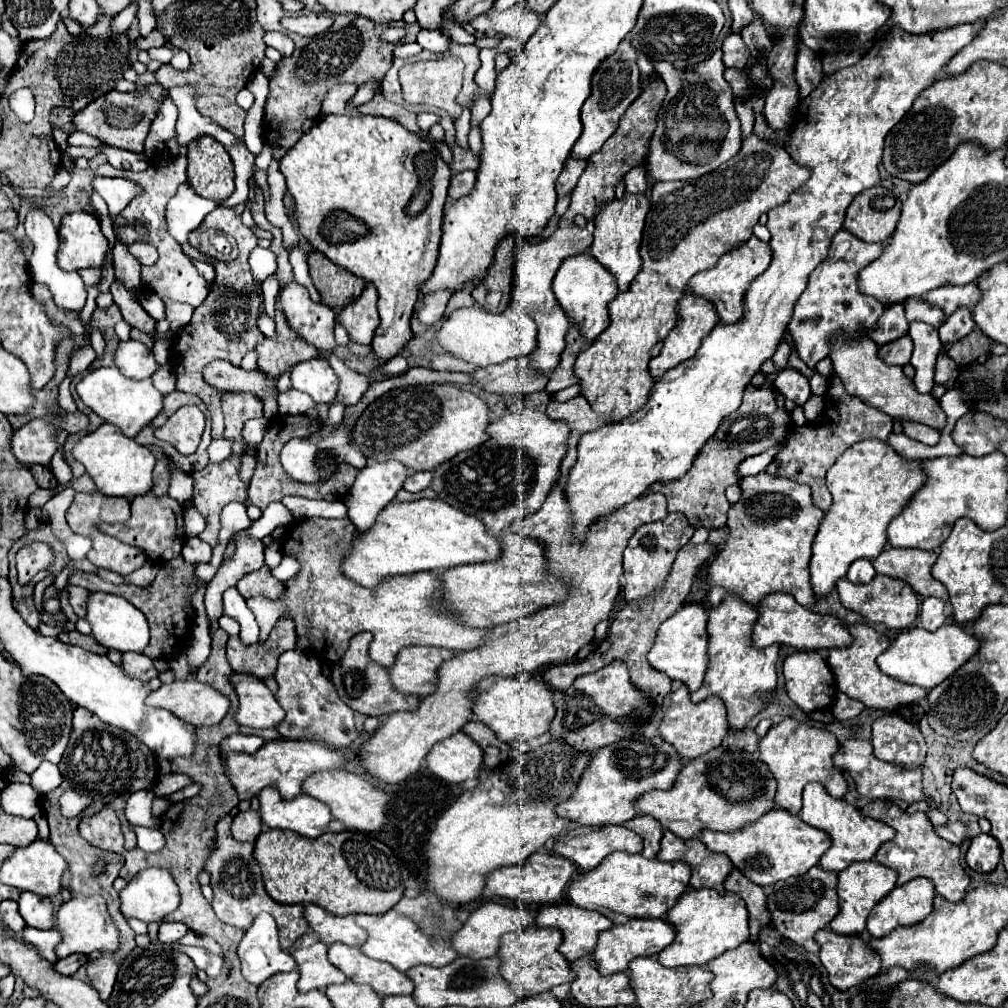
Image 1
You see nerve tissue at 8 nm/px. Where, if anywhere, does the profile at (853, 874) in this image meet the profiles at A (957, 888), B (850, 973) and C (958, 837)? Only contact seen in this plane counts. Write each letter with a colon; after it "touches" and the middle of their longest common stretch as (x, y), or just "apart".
A: touches (889, 866)
B: touches (842, 933)
C: apart

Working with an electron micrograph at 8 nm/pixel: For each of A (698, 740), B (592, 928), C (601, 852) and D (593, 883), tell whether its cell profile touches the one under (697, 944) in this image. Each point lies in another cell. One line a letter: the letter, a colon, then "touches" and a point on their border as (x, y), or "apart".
A: apart
B: apart
C: apart
D: touches (675, 902)

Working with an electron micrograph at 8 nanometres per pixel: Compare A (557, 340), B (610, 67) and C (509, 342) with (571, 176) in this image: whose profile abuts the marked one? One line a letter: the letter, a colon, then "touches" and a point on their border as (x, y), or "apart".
A: touches (580, 177)
B: touches (579, 157)
C: apart

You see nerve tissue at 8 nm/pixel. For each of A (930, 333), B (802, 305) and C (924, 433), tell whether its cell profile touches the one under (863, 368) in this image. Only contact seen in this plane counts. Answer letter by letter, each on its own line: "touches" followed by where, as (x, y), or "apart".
A: touches (919, 390)
B: touches (843, 339)
C: touches (922, 424)

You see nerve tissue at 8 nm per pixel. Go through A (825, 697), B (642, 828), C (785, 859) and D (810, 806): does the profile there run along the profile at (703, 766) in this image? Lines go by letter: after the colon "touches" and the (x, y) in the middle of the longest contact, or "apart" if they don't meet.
A: apart
B: touches (654, 818)
C: touches (738, 829)
D: apart

